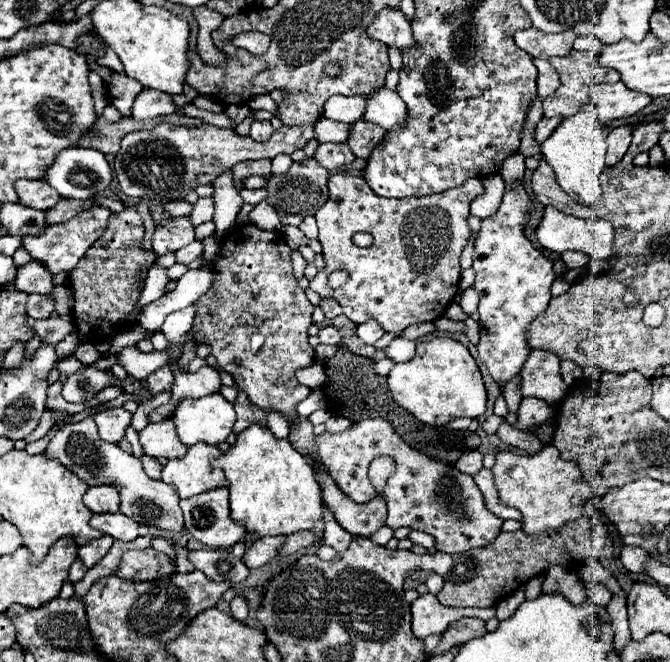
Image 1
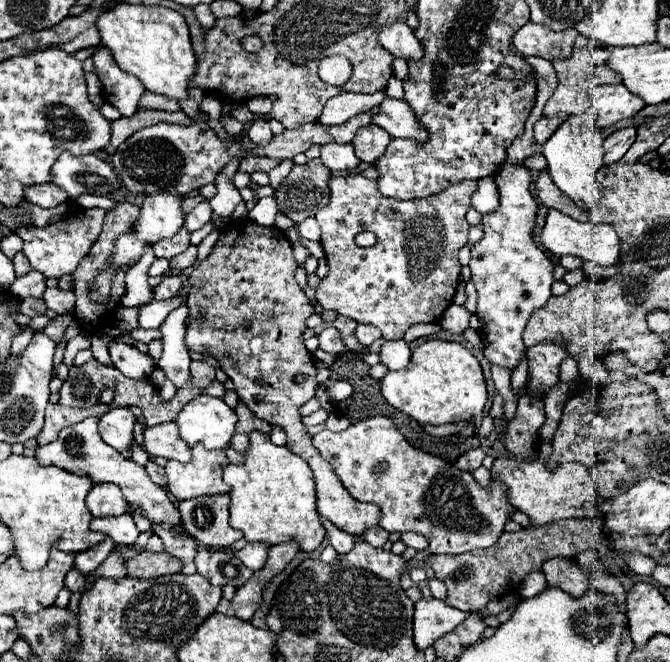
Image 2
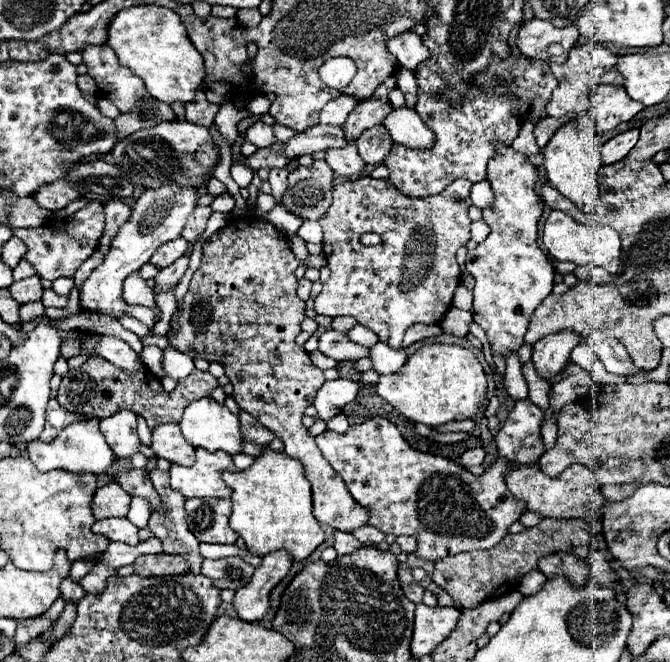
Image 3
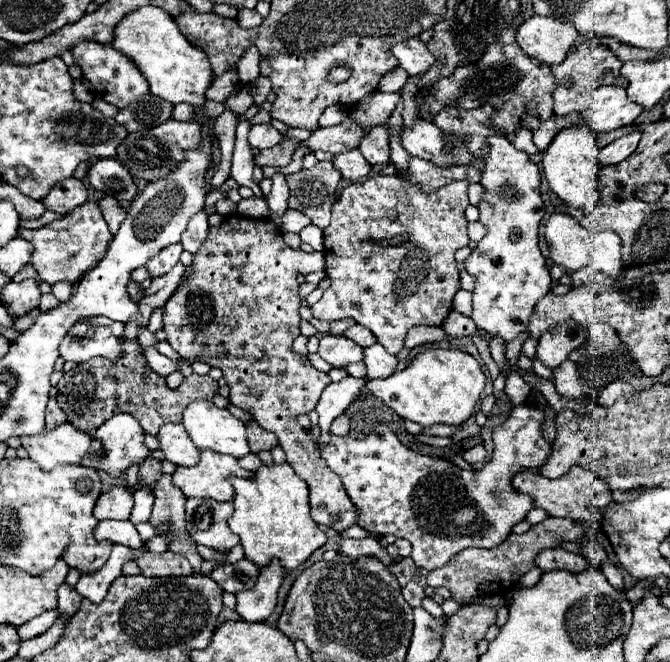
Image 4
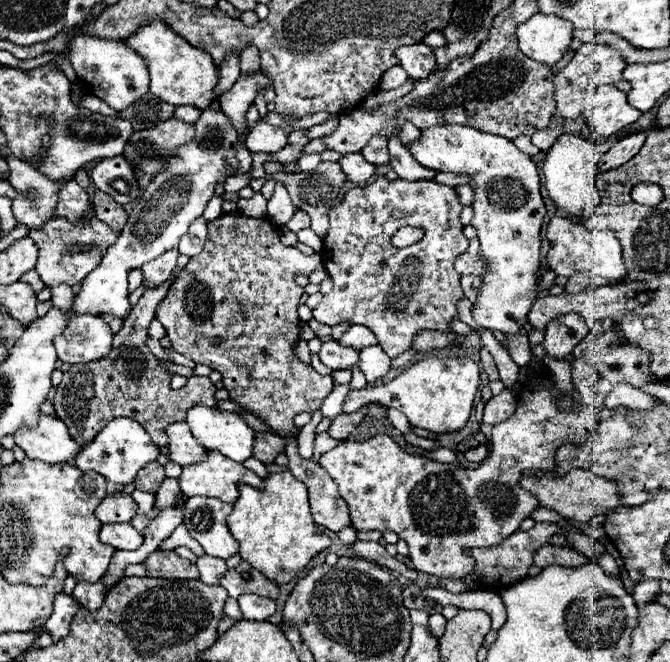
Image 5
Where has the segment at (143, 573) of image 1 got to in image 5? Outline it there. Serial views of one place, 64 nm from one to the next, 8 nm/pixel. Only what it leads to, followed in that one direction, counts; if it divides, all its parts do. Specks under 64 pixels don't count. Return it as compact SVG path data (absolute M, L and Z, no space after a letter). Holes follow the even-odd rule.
M156 550L144 560L148 576L154 578L198 578L198 568L176 552Z

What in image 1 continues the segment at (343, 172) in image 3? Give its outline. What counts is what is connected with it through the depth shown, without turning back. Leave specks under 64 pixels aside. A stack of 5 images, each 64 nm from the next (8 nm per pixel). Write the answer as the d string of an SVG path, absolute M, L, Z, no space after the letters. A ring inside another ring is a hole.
M326 142L318 146L314 158L320 166L328 168L330 172L338 172L354 160L354 154L350 152L346 142Z

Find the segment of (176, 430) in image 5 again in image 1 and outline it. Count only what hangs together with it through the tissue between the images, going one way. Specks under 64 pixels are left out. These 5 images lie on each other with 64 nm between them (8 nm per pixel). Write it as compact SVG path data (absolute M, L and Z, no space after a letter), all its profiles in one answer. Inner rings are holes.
M170 418L148 424L138 436L140 436L140 444L146 456L182 458L186 454L186 446L178 440L176 428Z

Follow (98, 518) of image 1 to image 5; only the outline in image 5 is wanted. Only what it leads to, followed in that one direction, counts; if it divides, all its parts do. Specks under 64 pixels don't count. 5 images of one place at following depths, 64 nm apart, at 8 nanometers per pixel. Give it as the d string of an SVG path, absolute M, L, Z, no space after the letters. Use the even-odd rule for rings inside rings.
M102 524L100 542L118 550L136 550L142 546L144 536L132 524Z

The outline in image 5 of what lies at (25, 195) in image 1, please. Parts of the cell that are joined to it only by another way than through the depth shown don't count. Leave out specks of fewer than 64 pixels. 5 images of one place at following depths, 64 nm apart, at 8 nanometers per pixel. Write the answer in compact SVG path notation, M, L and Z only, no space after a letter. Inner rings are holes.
M74 178L66 180L60 188L54 214L74 222L74 220L80 220L84 216L84 212L88 212L88 208L90 208L88 192Z

